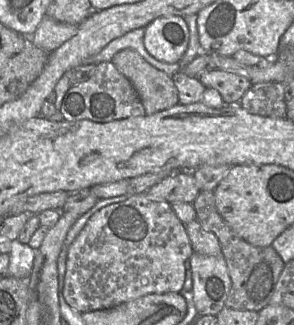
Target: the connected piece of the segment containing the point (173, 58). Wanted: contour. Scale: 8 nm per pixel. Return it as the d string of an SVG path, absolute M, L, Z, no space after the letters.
M165 16L145 27L144 46L155 59L178 63L189 43L189 28L181 16Z

